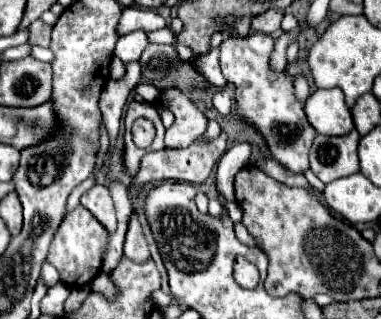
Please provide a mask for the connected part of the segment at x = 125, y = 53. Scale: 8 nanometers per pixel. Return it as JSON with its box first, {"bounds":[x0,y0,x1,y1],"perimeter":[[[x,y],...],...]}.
{"bounds":[116,32,148,64],"perimeter":[[[130,32],[126,36],[120,36],[120,40],[116,42],[116,56],[128,64],[128,62],[138,62],[138,58],[142,56],[144,48],[148,46],[148,36],[146,32]]]}

